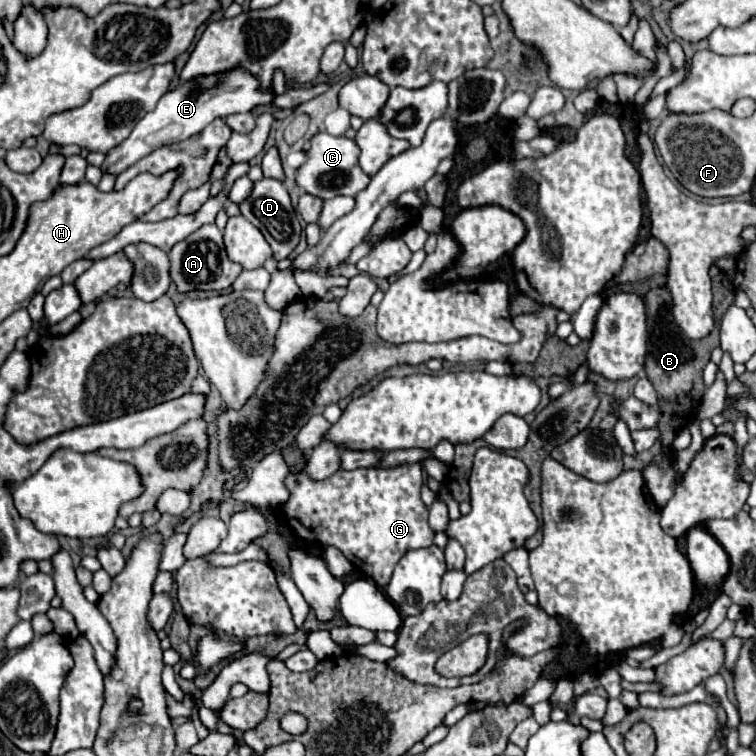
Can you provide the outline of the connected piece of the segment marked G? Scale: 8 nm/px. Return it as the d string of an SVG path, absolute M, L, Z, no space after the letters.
M400 465L394 469L354 469L354 471L336 471L324 481L312 481L304 473L290 473L286 477L286 487L290 489L290 499L282 507L286 513L288 525L294 533L308 541L320 545L336 545L350 563L354 563L367 577L372 577L378 587L386 587L392 577L396 563L410 549L430 547L434 531L428 527L428 507L420 499L422 487L422 465Z

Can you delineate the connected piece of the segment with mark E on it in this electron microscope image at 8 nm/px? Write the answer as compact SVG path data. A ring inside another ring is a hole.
M240 67L226 71L226 73L206 75L206 77L198 77L198 79L180 83L178 87L170 89L158 101L158 107L154 111L146 113L136 123L132 133L118 147L114 147L114 151L106 153L106 159L100 165L102 173L110 171L112 175L120 175L122 171L126 171L126 167L134 165L138 159L146 157L150 151L156 151L158 147L172 145L172 143L178 143L178 141L192 137L192 135L200 133L208 123L212 123L218 117L224 119L228 115L246 113L258 105L266 105L272 101L272 97L274 97L274 93L262 91L258 79Z

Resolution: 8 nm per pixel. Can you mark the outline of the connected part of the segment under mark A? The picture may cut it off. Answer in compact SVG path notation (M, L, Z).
M216 225L200 227L196 233L176 243L168 255L170 255L172 283L178 287L180 293L188 293L196 289L222 291L222 289L228 289L234 283L234 279L242 273L242 267L228 259L224 243L222 243L222 231Z

